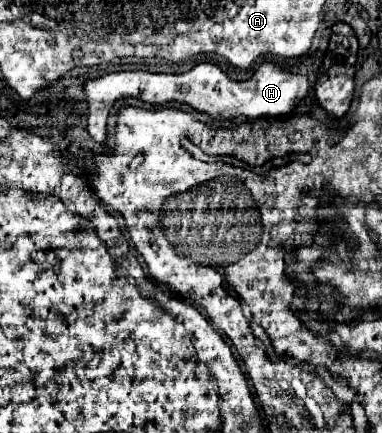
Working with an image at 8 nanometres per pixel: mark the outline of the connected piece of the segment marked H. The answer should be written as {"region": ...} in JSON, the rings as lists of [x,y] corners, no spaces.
{"region":[[[199,63],[193,69],[179,73],[179,75],[149,73],[149,71],[117,71],[117,73],[107,73],[103,77],[89,79],[83,83],[83,91],[87,97],[85,99],[87,101],[87,131],[101,145],[105,143],[107,113],[111,105],[115,103],[115,99],[121,99],[121,97],[141,97],[143,101],[151,105],[159,105],[167,101],[181,101],[221,119],[231,119],[239,115],[245,115],[249,119],[259,119],[259,117],[289,115],[295,109],[295,105],[305,97],[307,89],[309,85],[307,85],[305,75],[287,73],[273,63],[263,63],[249,81],[241,81],[241,83],[227,77],[217,65],[211,65],[211,63]]]}

